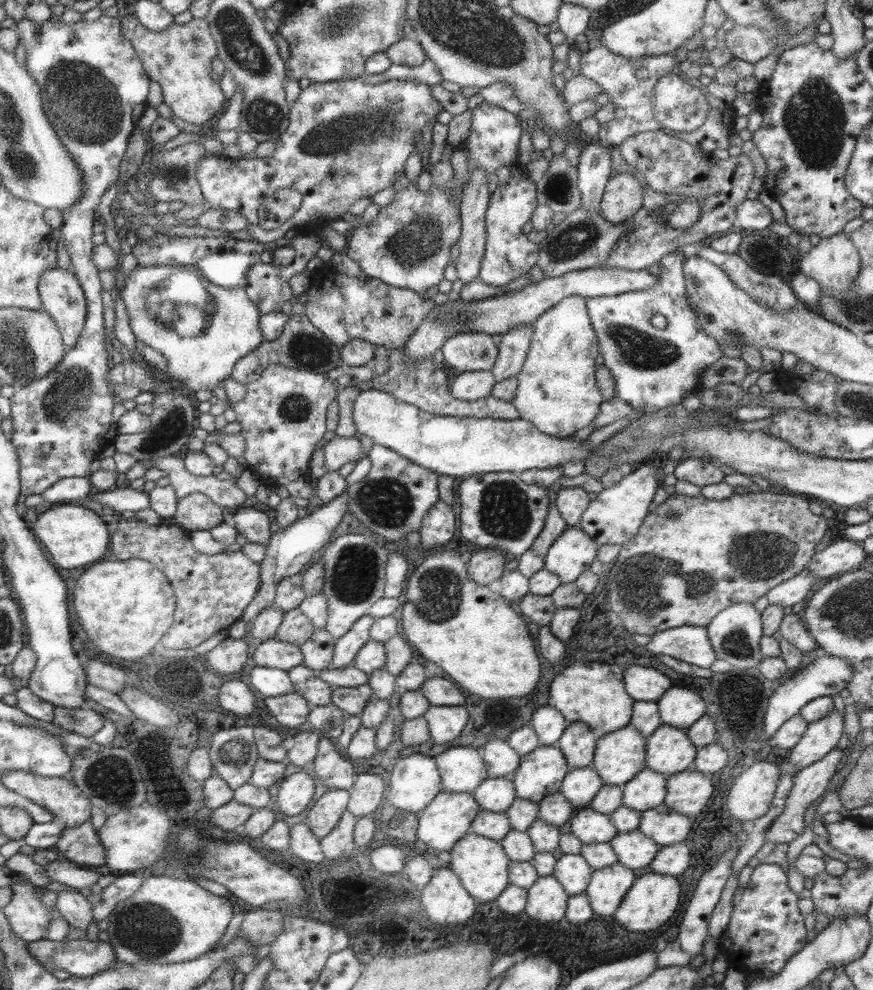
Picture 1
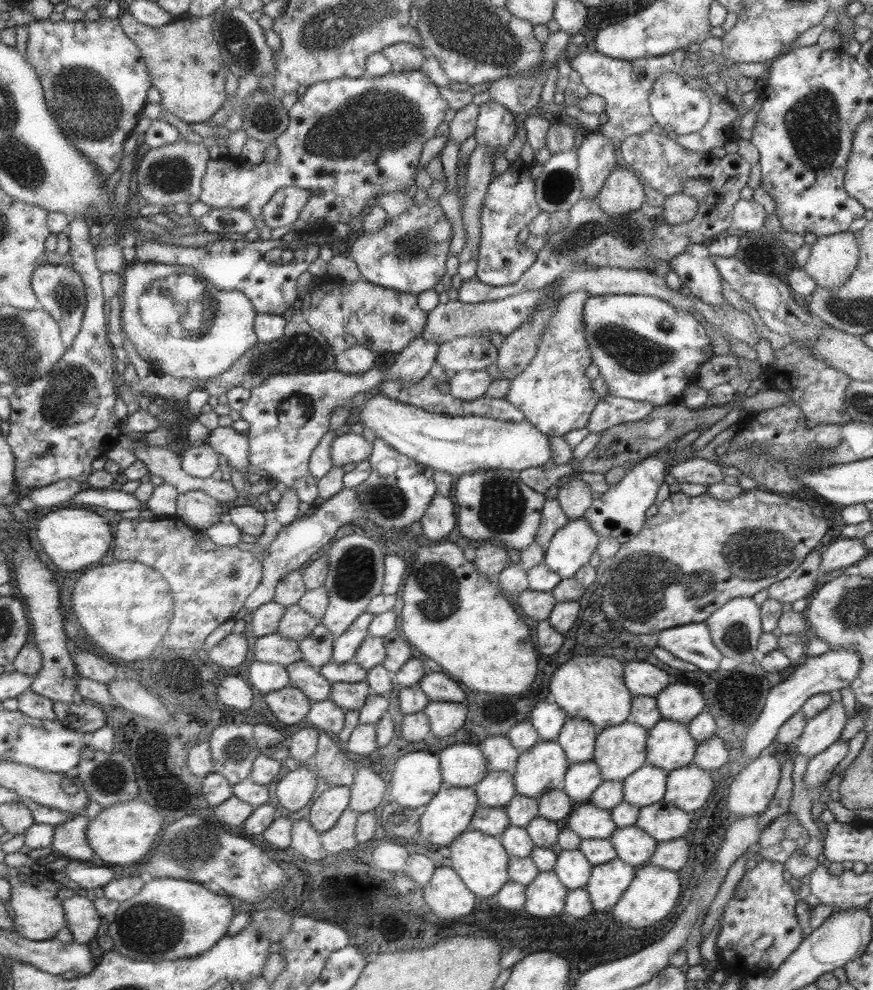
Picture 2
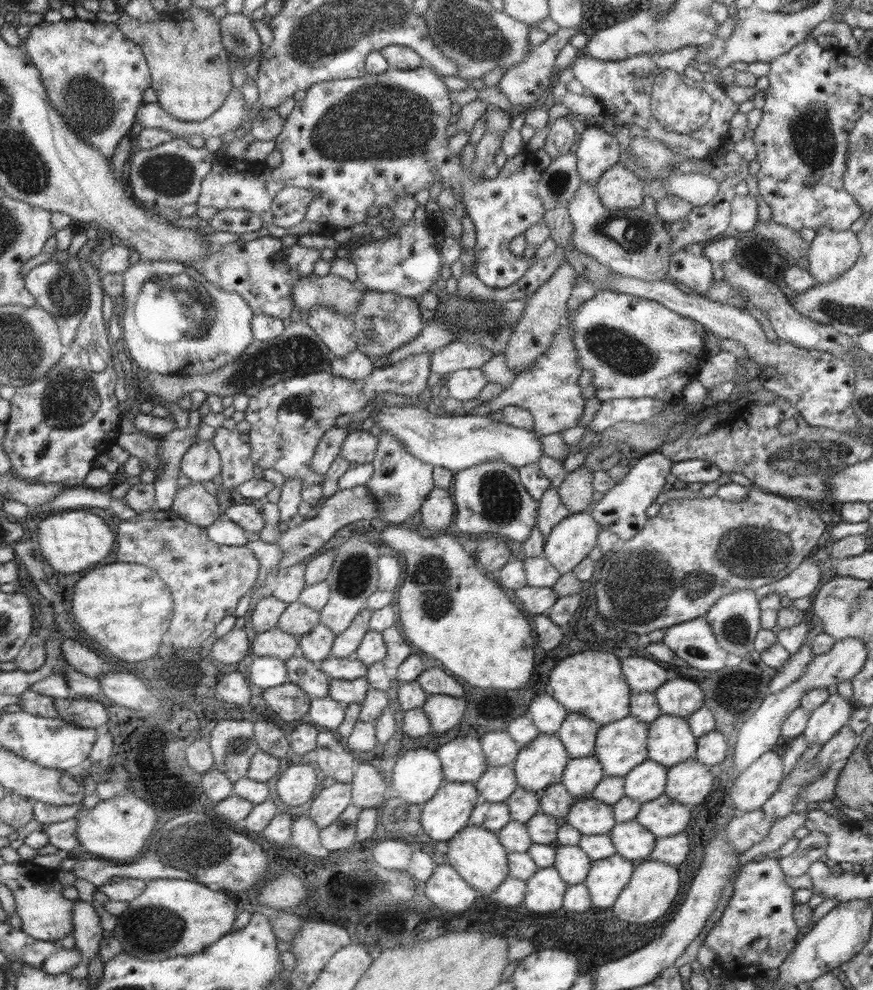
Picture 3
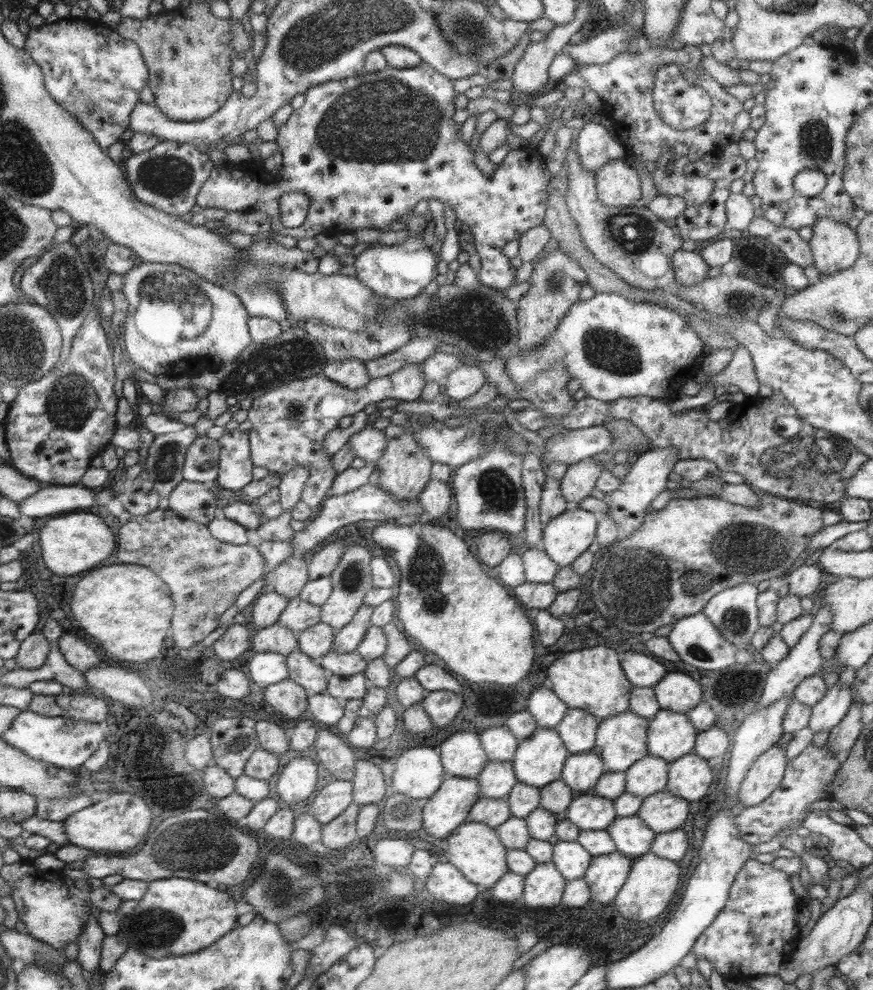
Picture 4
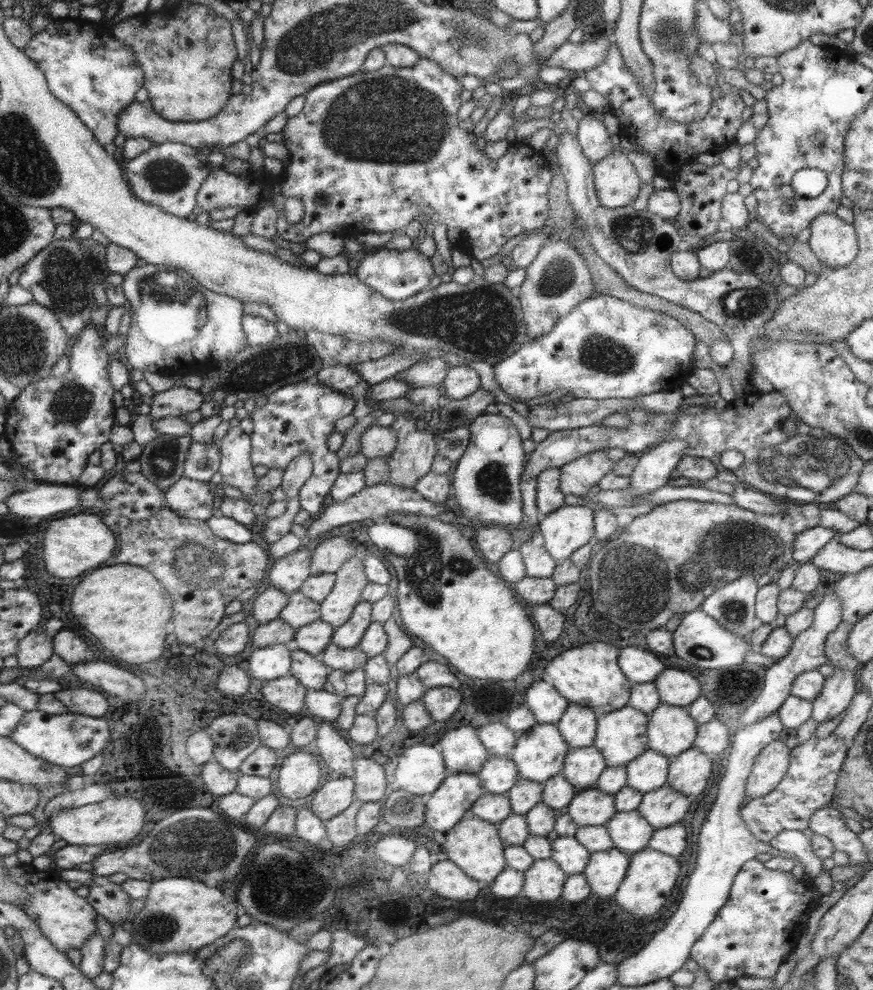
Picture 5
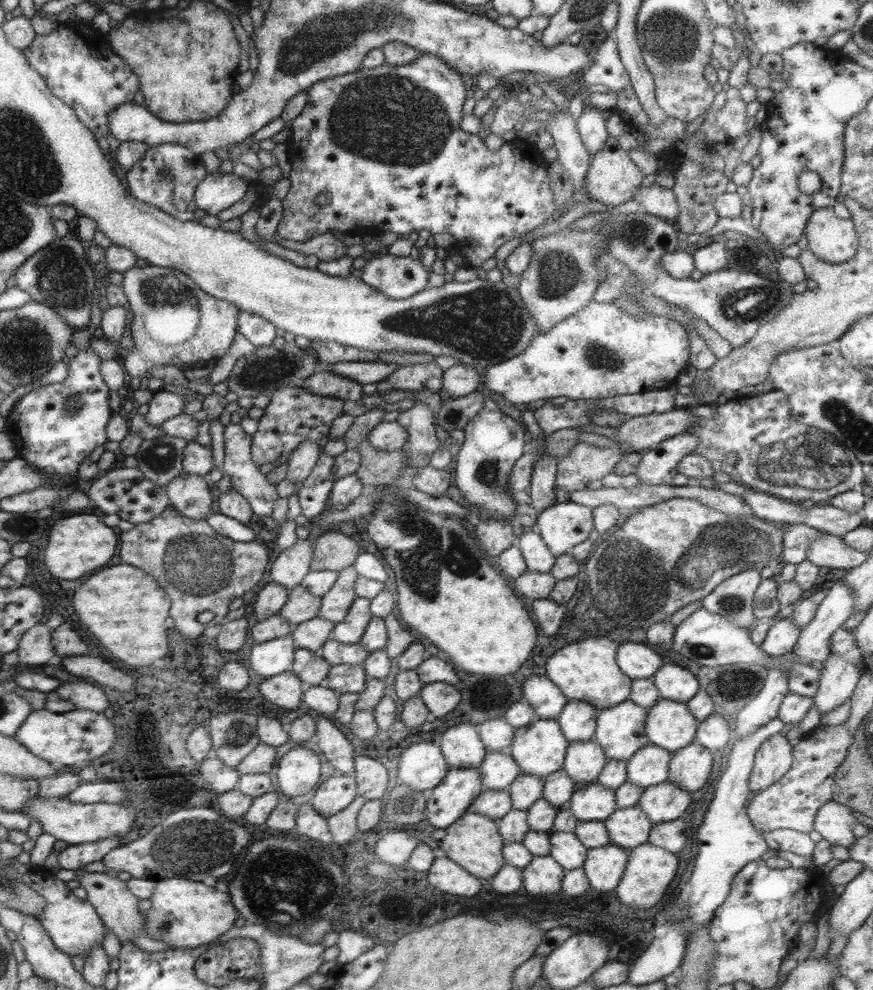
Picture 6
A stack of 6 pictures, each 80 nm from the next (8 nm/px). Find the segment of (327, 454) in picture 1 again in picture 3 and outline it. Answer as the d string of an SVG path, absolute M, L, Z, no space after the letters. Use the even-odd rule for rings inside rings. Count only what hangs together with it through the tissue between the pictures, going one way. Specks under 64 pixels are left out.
M366 425L355 429L353 432L349 432L347 436L343 439L339 456L345 457L350 463L370 463L375 456L377 448L378 438L371 436L369 432L366 431Z

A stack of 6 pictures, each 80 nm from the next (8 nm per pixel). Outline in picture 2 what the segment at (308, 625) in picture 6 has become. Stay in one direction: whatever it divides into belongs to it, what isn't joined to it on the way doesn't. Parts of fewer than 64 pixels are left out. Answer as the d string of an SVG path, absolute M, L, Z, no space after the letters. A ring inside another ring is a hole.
M318 622L310 634L298 642L298 647L302 659L318 669L323 664L331 661L333 642L333 634Z

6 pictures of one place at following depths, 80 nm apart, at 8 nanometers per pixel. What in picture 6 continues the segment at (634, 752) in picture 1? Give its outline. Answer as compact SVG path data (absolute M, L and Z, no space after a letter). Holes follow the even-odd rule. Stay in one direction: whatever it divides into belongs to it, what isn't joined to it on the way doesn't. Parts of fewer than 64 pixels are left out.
M628 698L622 703L614 704L613 707L598 711L592 739L603 749L607 759L626 761L648 742L644 731L647 711L648 708L643 708Z

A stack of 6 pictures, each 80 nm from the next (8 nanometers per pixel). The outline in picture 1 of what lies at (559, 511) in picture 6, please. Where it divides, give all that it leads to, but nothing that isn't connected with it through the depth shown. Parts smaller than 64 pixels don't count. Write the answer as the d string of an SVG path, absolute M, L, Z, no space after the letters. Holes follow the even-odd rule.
M578 525L568 526L549 545L544 567L561 583L574 581L596 559L598 544Z

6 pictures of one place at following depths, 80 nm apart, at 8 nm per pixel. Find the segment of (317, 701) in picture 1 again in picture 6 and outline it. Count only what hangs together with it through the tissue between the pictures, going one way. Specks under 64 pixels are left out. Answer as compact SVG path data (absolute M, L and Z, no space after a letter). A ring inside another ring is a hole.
M296 648L291 672L297 675L304 686L317 686L326 677L330 664L321 656L315 656L313 651Z

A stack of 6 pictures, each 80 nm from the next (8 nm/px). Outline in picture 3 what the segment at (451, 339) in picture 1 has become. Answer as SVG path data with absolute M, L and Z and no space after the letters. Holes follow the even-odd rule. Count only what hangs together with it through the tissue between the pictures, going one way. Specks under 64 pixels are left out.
M453 340L431 353L431 372L447 377L450 372L463 368L481 368L493 356L478 344L465 344Z

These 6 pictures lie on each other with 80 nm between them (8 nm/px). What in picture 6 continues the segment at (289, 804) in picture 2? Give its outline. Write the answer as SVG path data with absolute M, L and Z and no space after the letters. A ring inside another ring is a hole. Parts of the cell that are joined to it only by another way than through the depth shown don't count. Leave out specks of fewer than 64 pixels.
M304 747L290 748L274 767L279 790L292 797L315 788L320 783L320 764L315 752Z

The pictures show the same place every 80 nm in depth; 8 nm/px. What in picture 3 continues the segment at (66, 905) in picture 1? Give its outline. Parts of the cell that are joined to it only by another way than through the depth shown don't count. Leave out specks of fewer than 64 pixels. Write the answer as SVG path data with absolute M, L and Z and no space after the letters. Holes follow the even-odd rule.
M75 899L71 909L71 924L73 924L71 935L74 938L74 948L80 952L80 956L91 960L98 954L99 940L105 934L91 904Z

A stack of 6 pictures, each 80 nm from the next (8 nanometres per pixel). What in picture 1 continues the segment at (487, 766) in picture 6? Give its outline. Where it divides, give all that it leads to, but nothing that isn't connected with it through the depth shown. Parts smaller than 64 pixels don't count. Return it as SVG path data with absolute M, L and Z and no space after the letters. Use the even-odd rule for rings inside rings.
M505 777L486 778L472 792L476 803L489 812L503 812L515 800L513 783Z

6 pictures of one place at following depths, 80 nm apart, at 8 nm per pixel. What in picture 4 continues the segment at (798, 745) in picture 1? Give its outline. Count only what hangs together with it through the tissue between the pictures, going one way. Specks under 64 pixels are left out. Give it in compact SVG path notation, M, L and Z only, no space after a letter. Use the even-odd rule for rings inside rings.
M836 681L811 707L808 727L812 730L812 734L834 727L846 715L853 700L851 686L848 687Z

